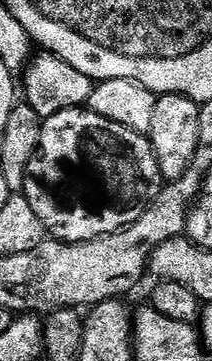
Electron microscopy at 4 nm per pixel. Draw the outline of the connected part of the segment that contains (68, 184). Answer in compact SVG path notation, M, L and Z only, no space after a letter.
M69 107L42 122L41 140L36 155L29 162L23 194L31 201L31 209L39 213L39 221L43 221L52 238L62 243L82 243L134 223L149 208L162 186L163 176L146 136L115 121L107 121L107 117L99 117L99 113L85 107Z

